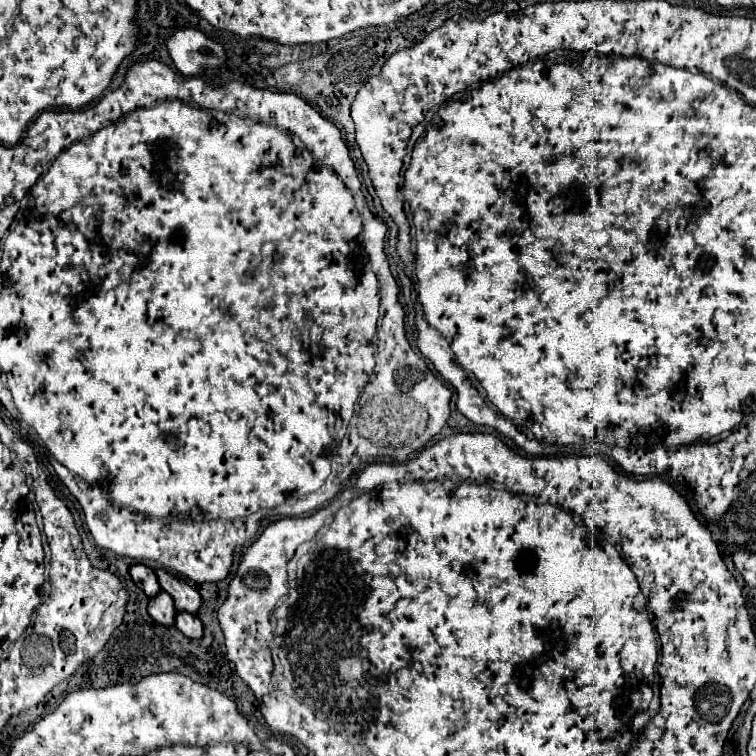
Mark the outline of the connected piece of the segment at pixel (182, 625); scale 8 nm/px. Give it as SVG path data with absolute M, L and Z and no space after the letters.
M177 613L175 627L189 639L201 639L203 637L201 621L199 621L199 617L195 617L191 613Z

